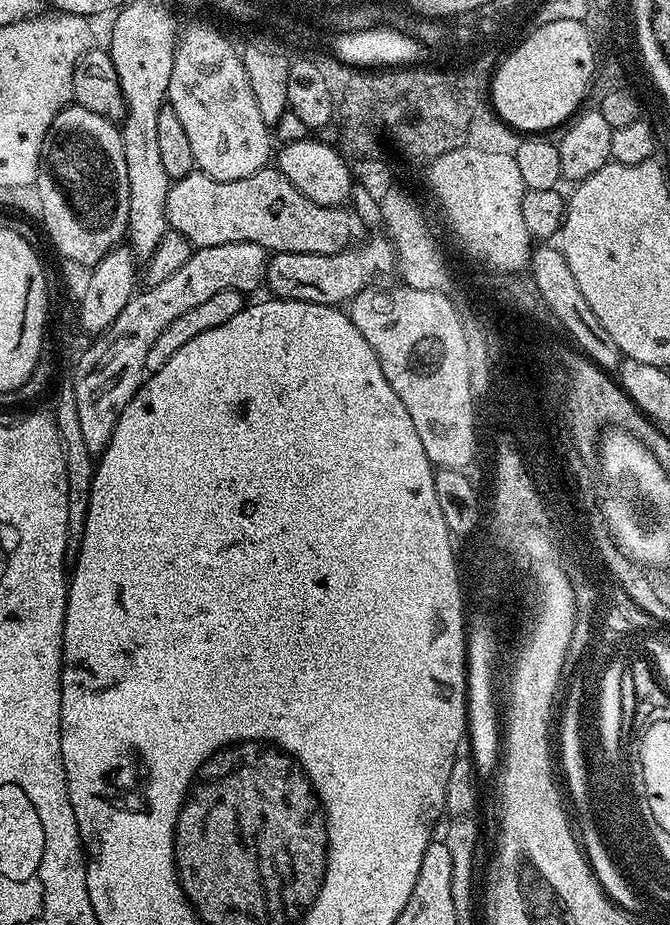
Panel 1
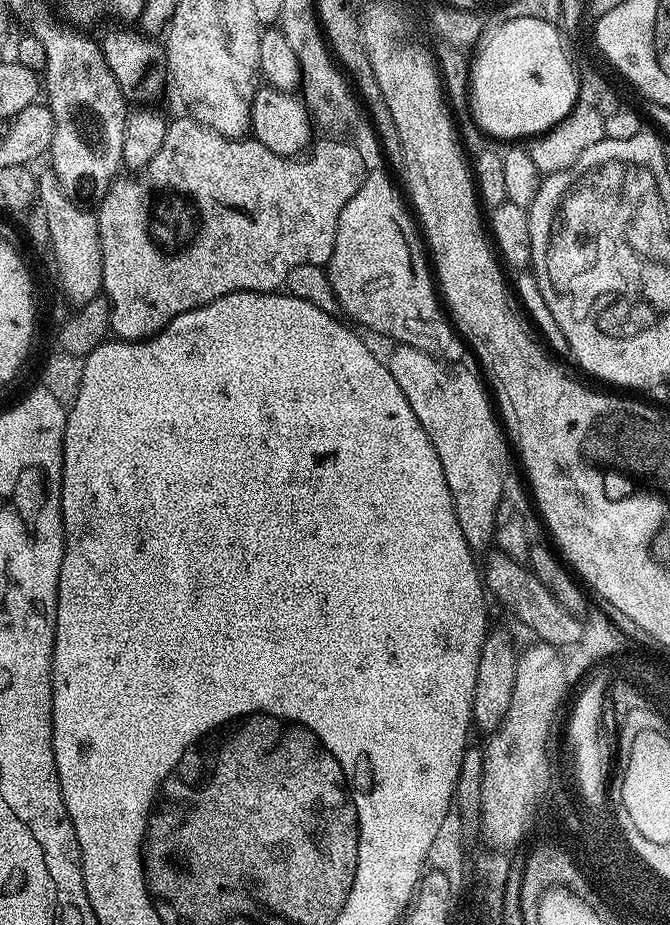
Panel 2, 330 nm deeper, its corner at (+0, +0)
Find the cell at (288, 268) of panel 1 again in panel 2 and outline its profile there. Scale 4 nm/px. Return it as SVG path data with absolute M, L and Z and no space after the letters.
M369 171L358 194L342 206L334 250L326 265L330 286L340 303L340 312L349 321L357 320L361 329L381 332L396 340L392 342L409 344L449 362L459 361L466 348L451 323L441 326L440 336L428 336L431 324L440 316L441 305L425 241L418 235L417 221L397 188L386 173Z

